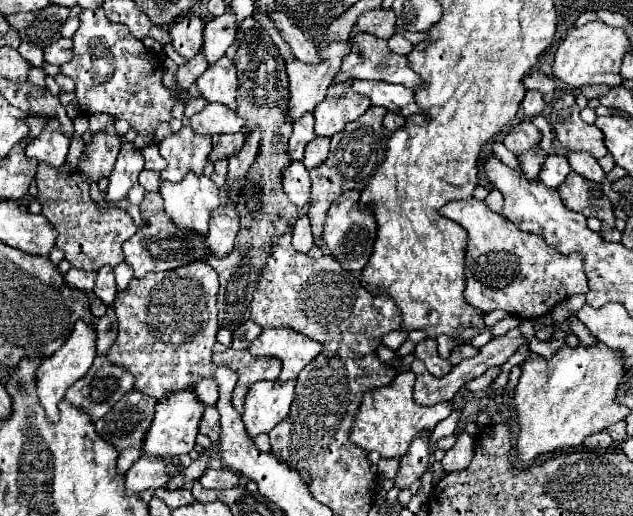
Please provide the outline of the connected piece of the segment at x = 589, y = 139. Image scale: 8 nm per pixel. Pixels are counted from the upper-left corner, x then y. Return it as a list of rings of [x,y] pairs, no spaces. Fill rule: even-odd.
[[[564,94],[560,100],[556,100],[552,104],[550,112],[552,112],[550,124],[556,132],[558,142],[564,148],[576,150],[576,152],[588,152],[594,158],[602,158],[608,154],[608,150],[604,146],[602,132],[594,124],[582,122],[580,108],[578,108],[572,94]],[[566,112],[570,116],[564,116]]]

